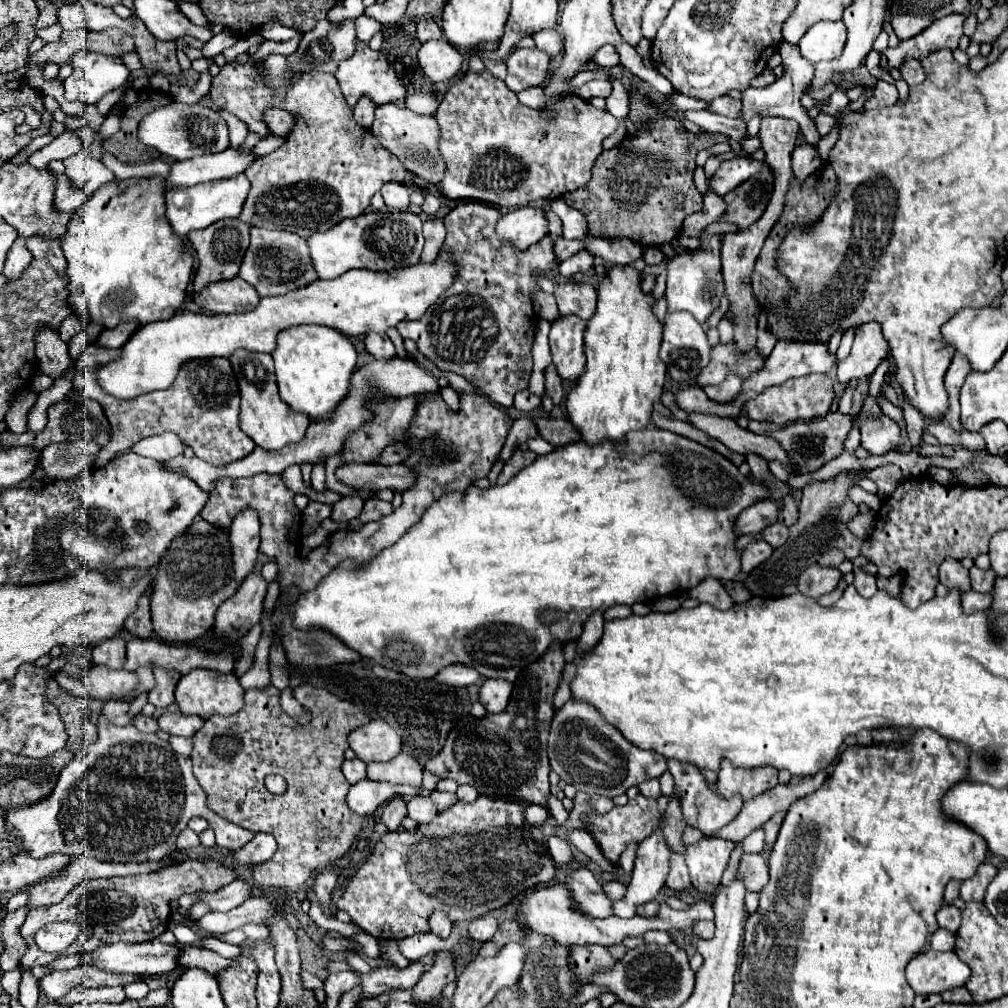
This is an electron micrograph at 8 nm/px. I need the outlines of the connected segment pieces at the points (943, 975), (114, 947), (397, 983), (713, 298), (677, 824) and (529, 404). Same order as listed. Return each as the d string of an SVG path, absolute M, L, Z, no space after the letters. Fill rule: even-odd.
M929 950L907 964L907 982L915 994L941 994L965 986L969 976L969 966L955 952Z
M161 940L141 944L111 944L103 946L103 952L95 960L95 966L121 974L165 974L177 966L181 948L177 944L165 944Z
M411 962L407 968L397 966L379 966L373 968L369 974L359 974L361 990L365 998L375 998L387 990L397 988L413 988L423 974L421 962Z
M701 234L699 236L699 248L693 252L687 252L687 256L673 256L669 262L669 276L667 276L667 302L669 310L667 312L677 312L677 310L689 310L699 324L707 322L707 318L719 308L719 302L723 298L723 276L721 276L721 242L723 236L709 236Z
M677 796L669 798L669 806L667 806L665 818L667 818L667 826L663 828L663 834L665 834L667 844L671 846L671 852L685 854L685 846L681 842L681 834L685 830L685 822L683 822L683 816L681 816L681 808L679 808L679 798Z
M515 396L515 408L521 412L531 412L541 406L539 396Z

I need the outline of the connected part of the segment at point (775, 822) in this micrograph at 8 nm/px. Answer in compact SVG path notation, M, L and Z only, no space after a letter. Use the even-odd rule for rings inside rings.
M777 812L775 816L771 816L771 818L763 824L763 830L765 830L765 844L767 844L767 846L771 846L771 844L775 842L775 836L777 836L777 832L779 832L779 828L781 828L783 818L785 818L785 812Z

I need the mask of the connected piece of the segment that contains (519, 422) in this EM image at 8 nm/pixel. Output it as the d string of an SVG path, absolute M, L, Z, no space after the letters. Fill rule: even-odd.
M517 418L517 420L513 422L509 434L507 434L505 446L503 446L503 450L501 450L501 454L499 454L497 460L503 460L503 462L505 462L505 460L519 448L519 444L523 444L523 442L527 442L529 438L535 438L535 436L537 436L537 428L535 428L535 424L531 422L531 418Z

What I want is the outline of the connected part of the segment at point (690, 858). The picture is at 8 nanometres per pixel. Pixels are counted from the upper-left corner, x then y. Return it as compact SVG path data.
M715 836L701 838L697 844L687 846L685 862L691 874L691 884L699 892L711 894L717 890L733 848L735 844L731 840Z

